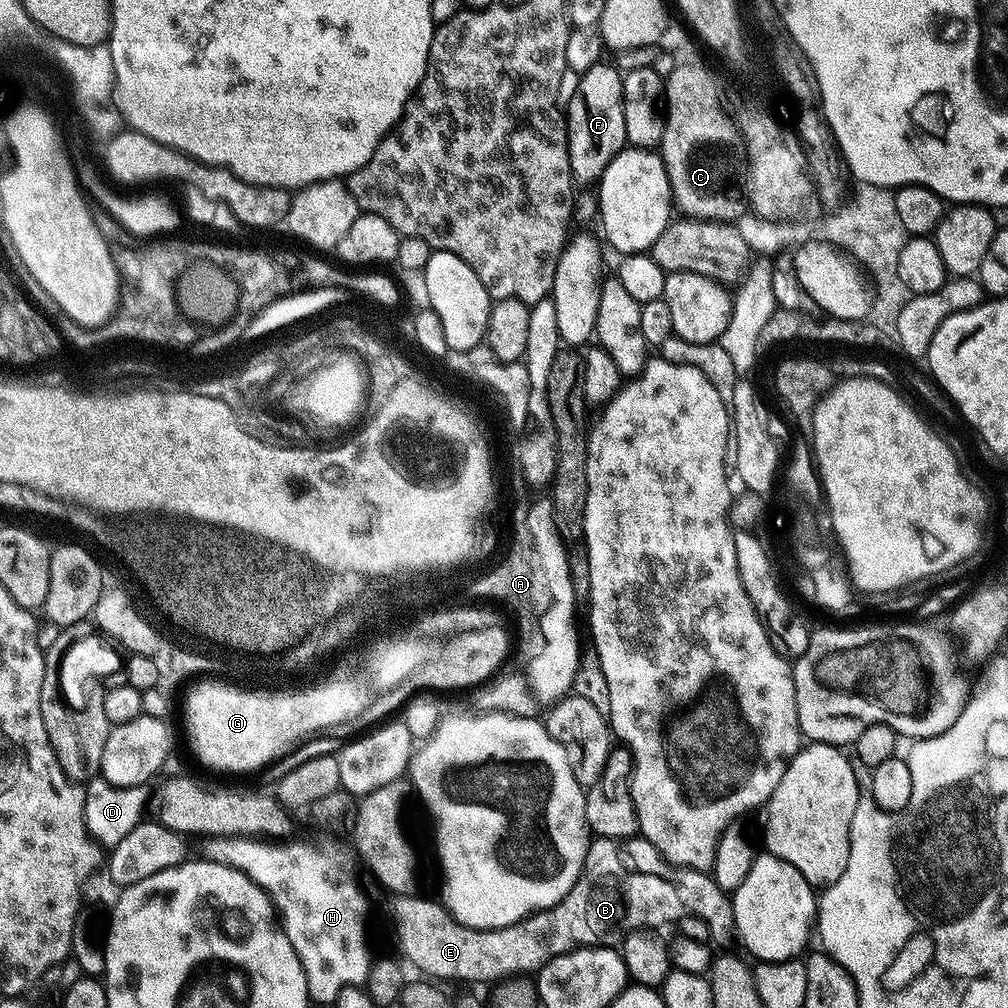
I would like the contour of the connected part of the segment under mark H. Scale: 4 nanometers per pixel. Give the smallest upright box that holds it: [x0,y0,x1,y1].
[203,836,368,1005]

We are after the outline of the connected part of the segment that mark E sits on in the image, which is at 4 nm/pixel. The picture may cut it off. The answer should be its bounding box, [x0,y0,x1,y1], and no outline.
[392,894,562,984]

